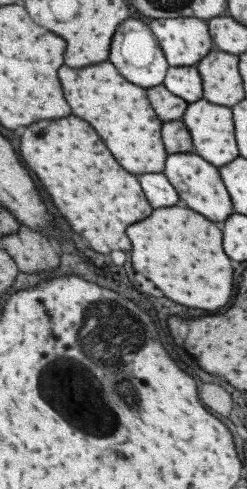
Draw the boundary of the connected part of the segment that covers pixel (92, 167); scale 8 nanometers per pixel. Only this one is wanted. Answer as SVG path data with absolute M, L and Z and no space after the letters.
M69 115L59 121L37 121L21 135L19 151L27 169L49 195L51 205L93 251L109 253L113 249L129 249L125 227L145 219L151 207L137 179L115 163L101 139L83 119Z

